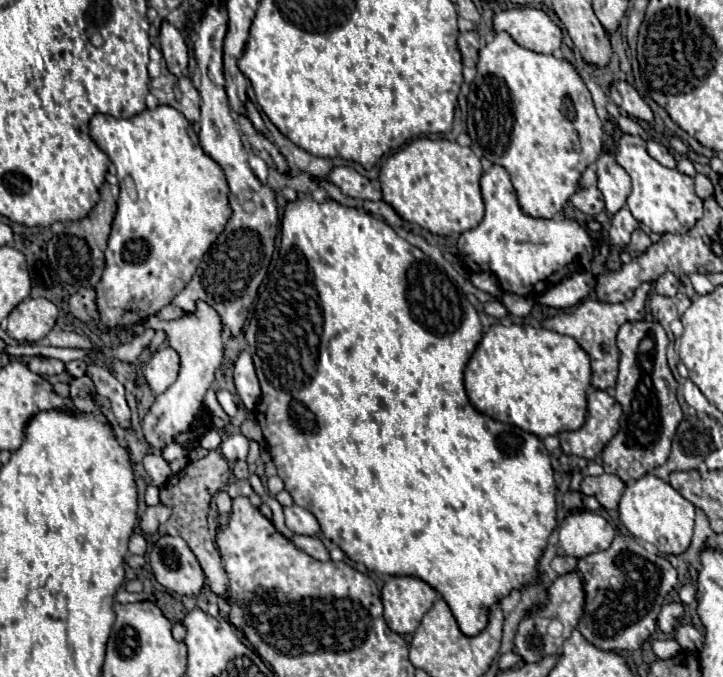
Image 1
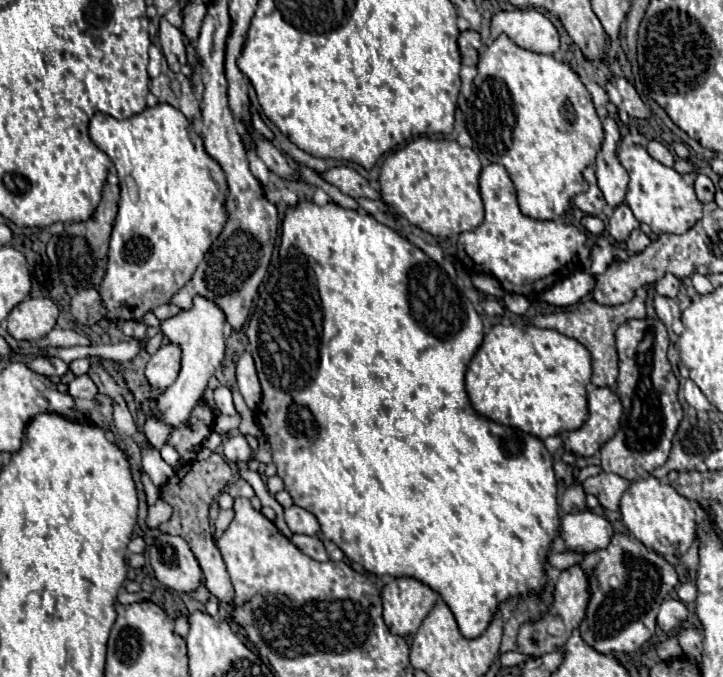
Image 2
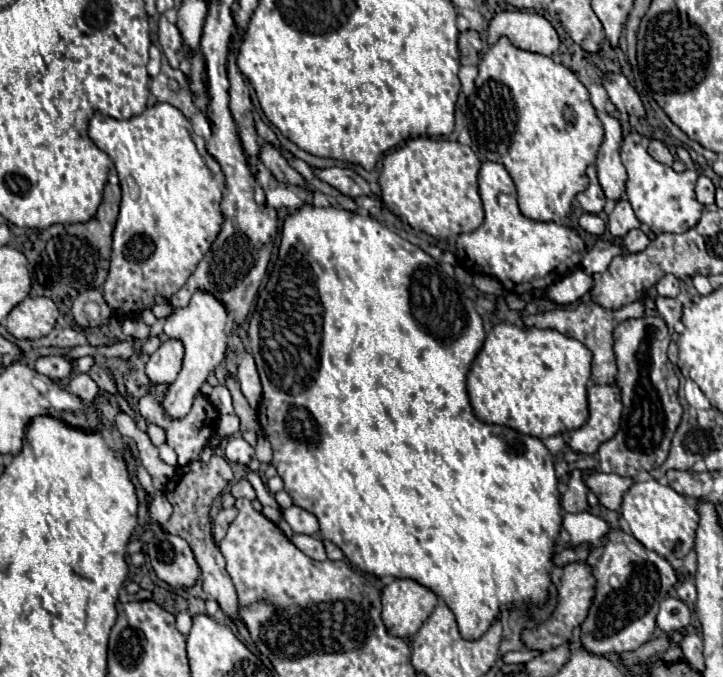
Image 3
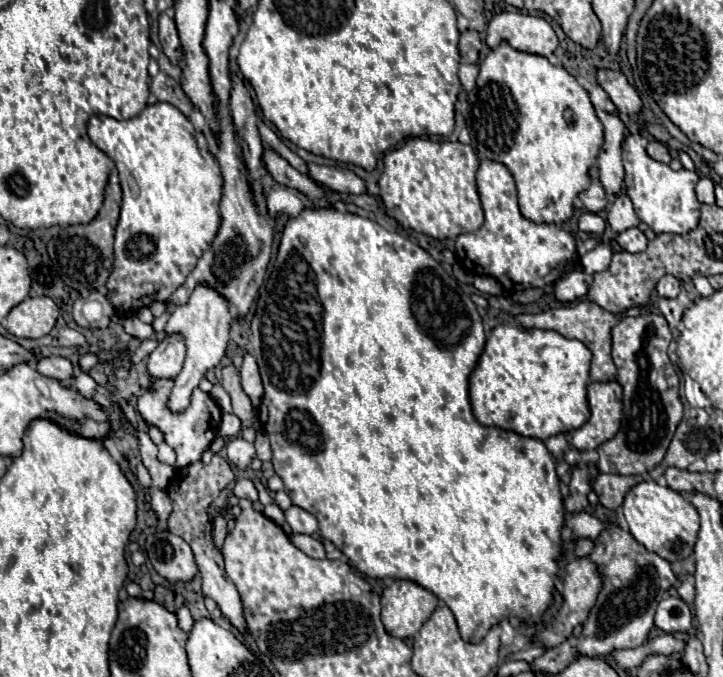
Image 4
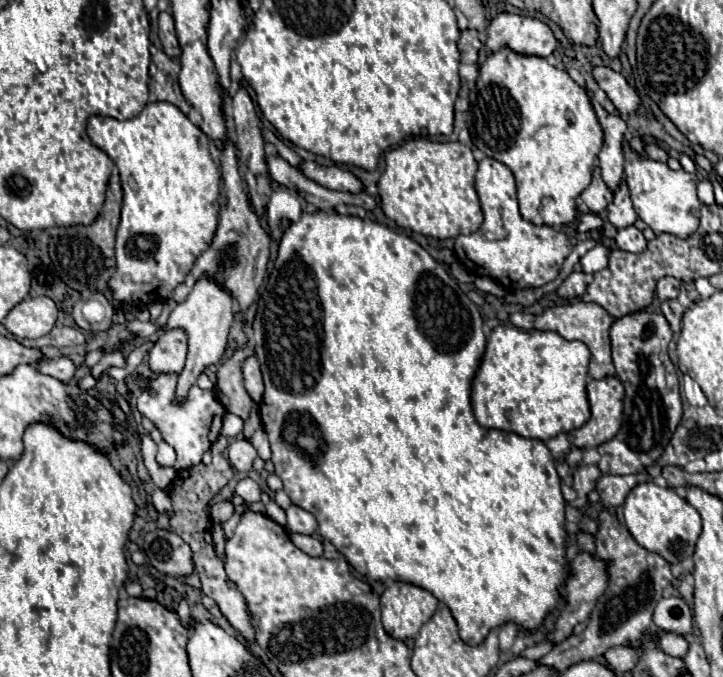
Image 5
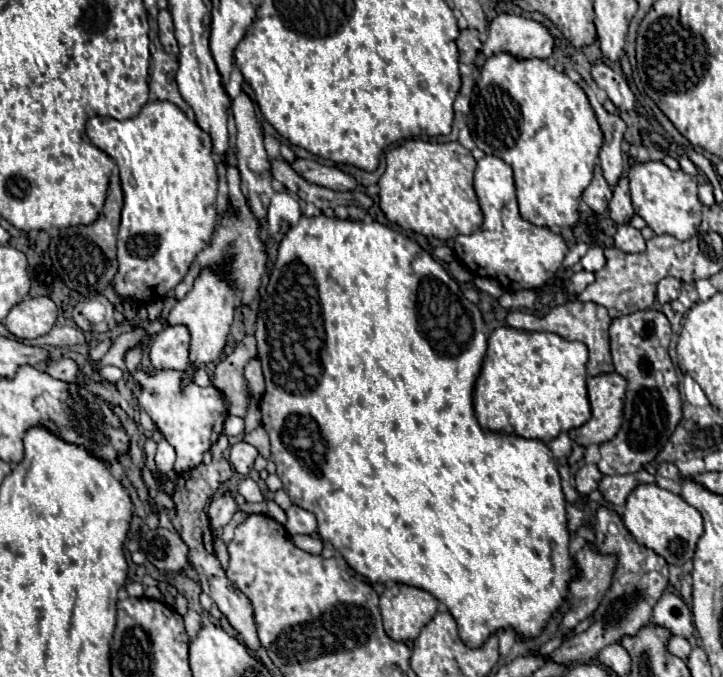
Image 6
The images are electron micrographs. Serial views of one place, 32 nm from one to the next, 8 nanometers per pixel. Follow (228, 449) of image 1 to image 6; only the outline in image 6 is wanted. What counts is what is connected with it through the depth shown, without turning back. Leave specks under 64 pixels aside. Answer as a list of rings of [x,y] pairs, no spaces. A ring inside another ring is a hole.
[[[242,440],[230,446],[230,464],[244,476],[254,468],[256,456],[258,456],[258,450]]]

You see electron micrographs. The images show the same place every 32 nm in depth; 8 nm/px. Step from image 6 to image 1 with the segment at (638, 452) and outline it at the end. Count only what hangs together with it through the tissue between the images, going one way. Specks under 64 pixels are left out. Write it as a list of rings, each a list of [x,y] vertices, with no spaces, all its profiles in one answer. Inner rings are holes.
[[[656,320],[626,322],[618,330],[620,374],[614,398],[622,404],[624,416],[618,434],[602,450],[602,468],[622,480],[638,480],[668,460],[670,444],[682,420],[682,408],[676,400],[678,382],[666,362],[668,336]]]

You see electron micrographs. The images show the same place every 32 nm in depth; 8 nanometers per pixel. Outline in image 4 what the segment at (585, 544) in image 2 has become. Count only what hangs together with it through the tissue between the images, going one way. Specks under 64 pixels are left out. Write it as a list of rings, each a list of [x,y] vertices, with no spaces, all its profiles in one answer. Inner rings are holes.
[[[586,512],[572,516],[572,520],[568,520],[568,526],[572,528],[574,538],[586,536],[586,538],[592,538],[592,540],[596,540],[596,536],[600,534],[600,528],[604,528],[604,524],[598,518],[594,518]]]

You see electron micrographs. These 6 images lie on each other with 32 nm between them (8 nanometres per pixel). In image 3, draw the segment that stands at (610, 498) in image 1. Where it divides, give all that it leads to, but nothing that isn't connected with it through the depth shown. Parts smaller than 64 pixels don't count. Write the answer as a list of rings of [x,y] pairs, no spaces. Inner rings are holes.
[[[596,472],[586,480],[586,484],[598,496],[602,506],[606,506],[608,510],[618,510],[622,504],[624,492],[634,484],[634,480],[618,476],[618,474]]]

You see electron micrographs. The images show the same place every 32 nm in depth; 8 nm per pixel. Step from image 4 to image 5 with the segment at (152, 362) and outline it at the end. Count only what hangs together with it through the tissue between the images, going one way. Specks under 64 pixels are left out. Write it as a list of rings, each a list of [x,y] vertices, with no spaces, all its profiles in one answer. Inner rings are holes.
[[[182,328],[164,330],[152,350],[150,350],[150,368],[152,372],[180,372],[186,362],[188,352],[188,336]]]

